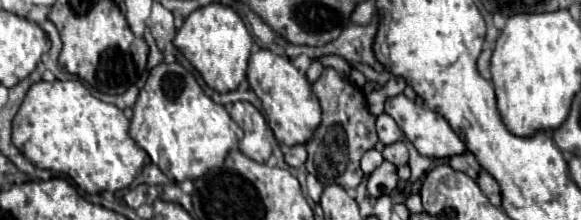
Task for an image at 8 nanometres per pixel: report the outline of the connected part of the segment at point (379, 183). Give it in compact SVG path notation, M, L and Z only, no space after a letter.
M384 161L372 175L368 175L368 183L366 189L368 193L378 199L382 195L390 195L390 191L396 187L398 183L398 175L396 175L396 167L388 161Z

